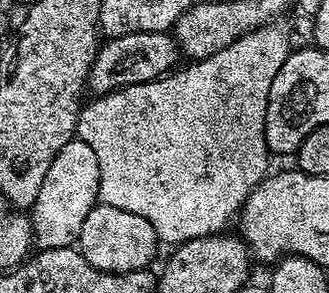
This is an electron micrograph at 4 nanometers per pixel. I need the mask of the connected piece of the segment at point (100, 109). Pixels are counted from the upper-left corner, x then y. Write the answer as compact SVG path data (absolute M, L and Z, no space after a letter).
M279 26L258 28L256 32L245 34L242 40L233 42L233 46L225 46L225 50L213 54L213 58L188 63L186 65L188 68L180 67L157 80L129 85L127 88L118 88L106 96L92 99L92 104L84 103L79 109L77 136L89 146L93 146L93 154L97 154L97 166L99 167L98 203L117 206L117 210L129 210L129 214L141 214L141 218L145 218L149 222L149 226L153 226L153 230L164 245L178 246L184 244L186 240L222 233L226 229L223 227L231 219L232 223L240 215L247 195L263 181L263 177L269 172L269 168L267 168L269 153L265 142L265 110L269 102L269 90L273 86L273 78L277 78L277 70L281 70L285 58L293 51L293 43L291 44L290 38L281 29L275 27Z

